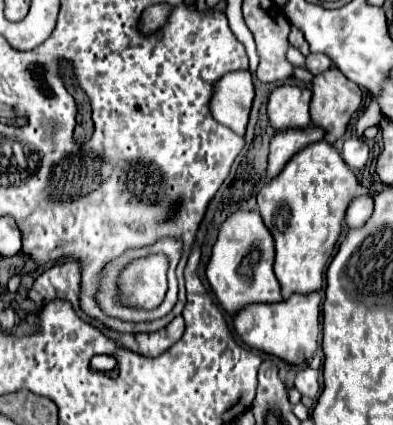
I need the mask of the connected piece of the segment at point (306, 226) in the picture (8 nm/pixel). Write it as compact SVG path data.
M325 139L295 153L281 173L261 189L257 195L257 209L275 239L275 275L281 283L283 299L293 293L321 289L323 273L339 239L347 205L359 195L374 197L375 192L357 181L339 151Z

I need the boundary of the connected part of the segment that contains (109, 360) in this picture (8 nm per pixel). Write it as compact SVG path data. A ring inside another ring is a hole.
M95 355L95 357L91 359L91 367L93 367L95 371L105 373L105 371L111 371L111 369L115 367L115 361L113 361L113 357L109 357L109 355Z

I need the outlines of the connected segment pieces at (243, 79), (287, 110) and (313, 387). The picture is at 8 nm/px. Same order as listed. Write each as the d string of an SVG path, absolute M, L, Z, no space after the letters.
M249 71L227 73L213 85L213 97L209 103L211 115L237 135L243 135L249 121L253 95L255 91Z
M283 83L273 89L267 105L267 115L275 131L285 129L289 125L309 125L309 101L311 89L305 85Z
M305 367L305 369L301 369L301 371L297 373L295 387L297 387L303 395L309 395L309 397L313 397L313 399L319 399L319 395L321 395L319 377L321 377L321 371L311 369L311 367Z

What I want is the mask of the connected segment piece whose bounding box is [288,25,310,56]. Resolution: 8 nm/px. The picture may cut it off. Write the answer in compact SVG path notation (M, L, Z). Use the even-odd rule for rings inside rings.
M291 25L288 40L289 43L297 48L304 56L309 55L309 44L305 40L303 33L293 25Z

